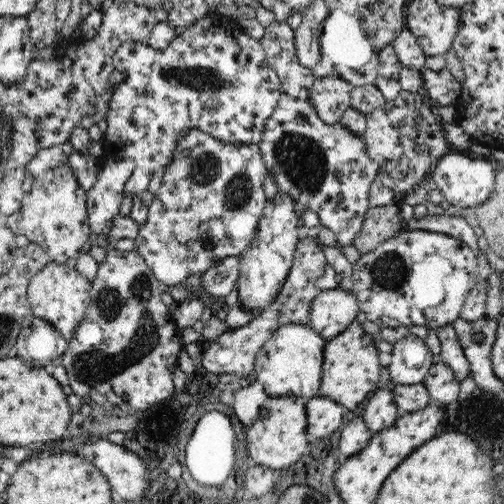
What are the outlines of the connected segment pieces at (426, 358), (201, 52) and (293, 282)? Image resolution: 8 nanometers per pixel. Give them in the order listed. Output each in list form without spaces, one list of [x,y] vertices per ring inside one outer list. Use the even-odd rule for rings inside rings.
[[[408,334],[393,344],[391,362],[386,368],[391,385],[422,383],[430,370],[433,352],[415,334]]]
[[[208,13],[205,18],[194,22],[194,24],[190,24],[188,28],[184,28],[184,30],[176,35],[172,39],[172,42],[164,49],[155,49],[150,45],[141,42],[122,43],[117,48],[116,54],[113,54],[113,68],[121,71],[124,75],[124,80],[114,87],[112,97],[109,100],[110,110],[108,111],[108,116],[105,118],[108,122],[108,129],[101,139],[104,152],[100,158],[101,169],[94,186],[86,191],[87,215],[89,218],[90,229],[91,232],[95,232],[96,234],[109,234],[112,227],[112,218],[118,216],[120,202],[124,200],[124,197],[122,197],[122,190],[125,190],[124,186],[126,180],[128,180],[128,176],[132,174],[134,169],[144,169],[151,174],[156,172],[158,168],[166,170],[172,160],[176,143],[190,129],[204,131],[214,137],[218,137],[218,140],[229,142],[230,144],[242,144],[242,142],[245,142],[246,144],[258,144],[258,142],[262,140],[263,130],[267,125],[267,120],[272,116],[272,113],[281,98],[281,83],[279,77],[269,64],[261,42],[258,39],[250,37],[243,31],[241,21],[232,22],[227,17],[221,16],[217,13]]]
[[[307,236],[298,240],[292,268],[274,302],[271,302],[271,305],[260,314],[254,315],[247,325],[224,331],[216,338],[201,356],[201,365],[207,372],[212,372],[216,376],[236,374],[241,377],[250,374],[253,372],[256,354],[280,326],[288,323],[309,324],[311,304],[315,296],[324,290],[339,286],[336,279],[337,273],[326,261],[322,247],[317,238]]]

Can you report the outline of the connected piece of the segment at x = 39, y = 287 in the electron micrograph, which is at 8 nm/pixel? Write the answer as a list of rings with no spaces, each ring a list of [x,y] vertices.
[[[49,262],[32,278],[27,288],[27,297],[31,304],[31,314],[50,323],[67,341],[86,314],[90,298],[89,281],[76,268],[70,269],[64,263]]]

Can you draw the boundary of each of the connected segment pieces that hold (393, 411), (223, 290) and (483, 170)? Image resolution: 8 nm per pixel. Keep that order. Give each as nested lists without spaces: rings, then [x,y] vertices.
[[[391,386],[384,389],[377,388],[374,394],[371,393],[362,418],[373,434],[390,428],[396,422],[399,412]]]
[[[239,256],[222,258],[203,275],[202,284],[210,296],[226,296],[234,290],[239,276]]]
[[[462,151],[440,158],[433,166],[429,177],[433,179],[439,191],[445,196],[446,204],[466,209],[470,206],[481,205],[491,196],[495,188],[494,172],[496,172],[496,168],[492,162],[480,160],[474,155]]]

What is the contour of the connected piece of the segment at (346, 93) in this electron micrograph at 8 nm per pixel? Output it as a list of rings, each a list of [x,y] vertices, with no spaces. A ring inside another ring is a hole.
[[[342,78],[315,80],[309,94],[318,117],[328,125],[340,123],[342,115],[350,107],[352,90],[353,87]]]

